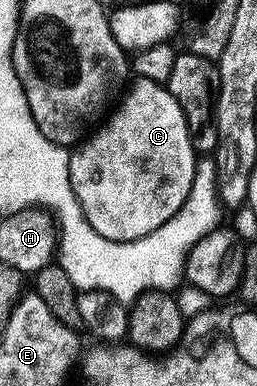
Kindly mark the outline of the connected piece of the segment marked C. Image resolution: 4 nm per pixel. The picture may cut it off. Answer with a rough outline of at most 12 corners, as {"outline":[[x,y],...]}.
{"outline":[[139,78],[69,154],[95,231],[143,238],[197,161],[166,85]]}

